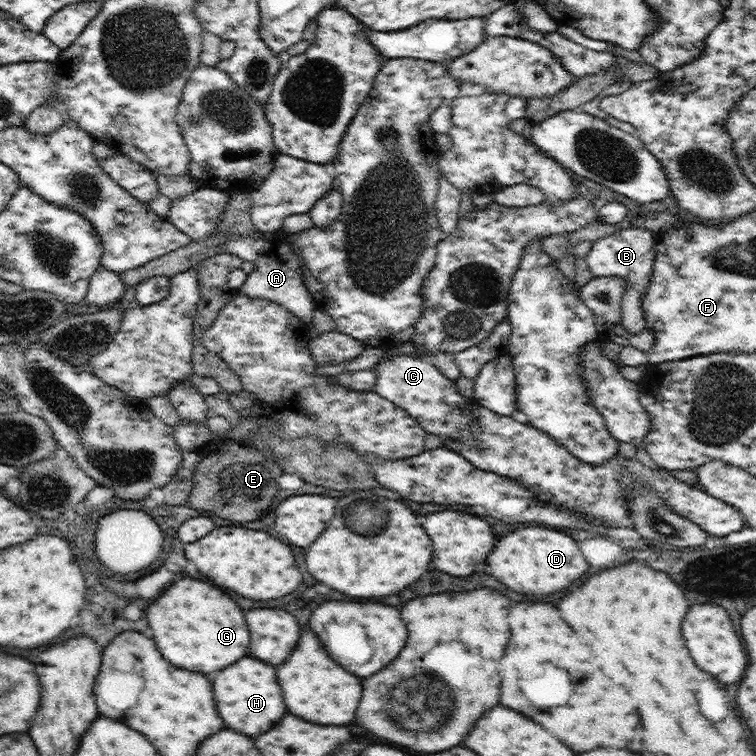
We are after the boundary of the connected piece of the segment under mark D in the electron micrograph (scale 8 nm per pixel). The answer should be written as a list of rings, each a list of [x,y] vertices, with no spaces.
[[[542,526],[522,528],[502,536],[496,548],[490,552],[486,564],[492,568],[492,576],[500,580],[504,586],[508,586],[514,592],[526,592],[526,594],[536,594],[538,590],[540,594],[552,594],[554,590],[564,590],[588,570],[588,564],[580,554],[576,540],[558,530]]]

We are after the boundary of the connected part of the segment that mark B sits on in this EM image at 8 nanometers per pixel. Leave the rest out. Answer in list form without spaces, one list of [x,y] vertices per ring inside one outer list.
[[[642,225],[637,228],[617,230],[608,237],[593,242],[592,249],[584,257],[594,277],[615,276],[627,280],[627,291],[623,295],[622,324],[629,332],[637,333],[646,329],[646,321],[642,310],[642,296],[651,281],[655,261],[655,234]]]

